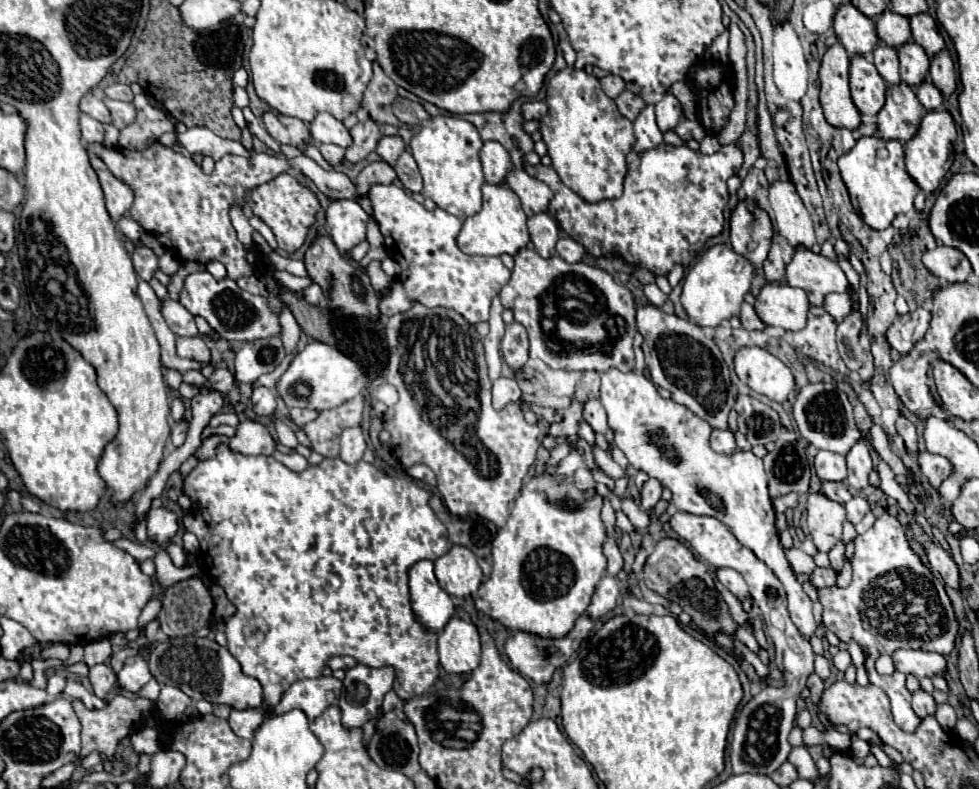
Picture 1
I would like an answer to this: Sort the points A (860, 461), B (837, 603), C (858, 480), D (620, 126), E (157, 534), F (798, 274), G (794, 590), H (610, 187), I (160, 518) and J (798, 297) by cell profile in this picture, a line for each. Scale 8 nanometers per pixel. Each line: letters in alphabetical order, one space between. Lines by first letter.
A C
B
D H
E I
F
G
J

